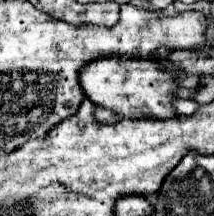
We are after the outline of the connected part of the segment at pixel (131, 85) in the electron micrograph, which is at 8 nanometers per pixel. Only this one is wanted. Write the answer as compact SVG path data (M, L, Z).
M106 56L106 60L94 60L94 64L88 64L82 68L82 92L86 92L86 98L94 102L96 106L104 106L108 110L114 110L122 118L158 118L166 120L172 118L174 106L172 100L174 90L178 88L174 84L174 76L178 72L166 72L158 68L158 62L154 60L134 60L134 56Z

